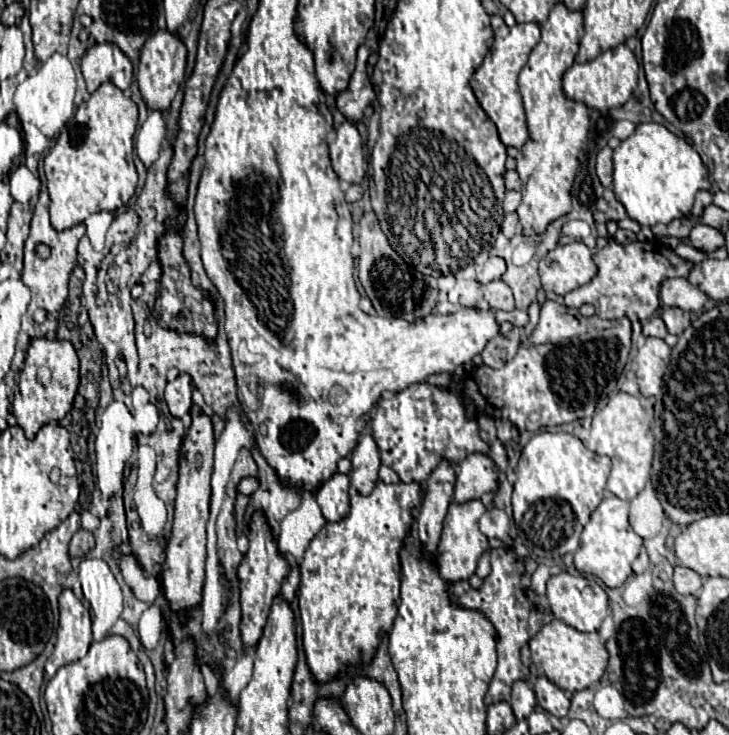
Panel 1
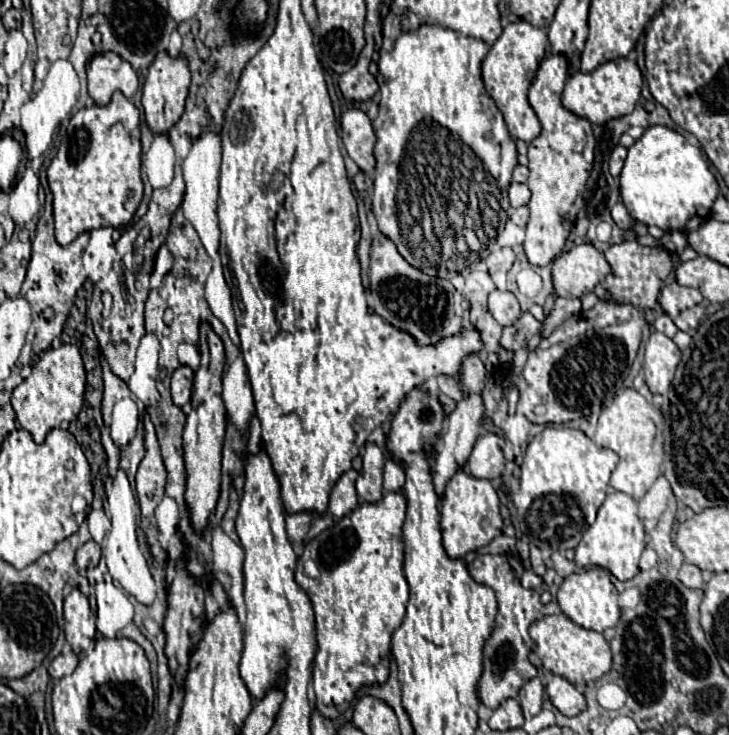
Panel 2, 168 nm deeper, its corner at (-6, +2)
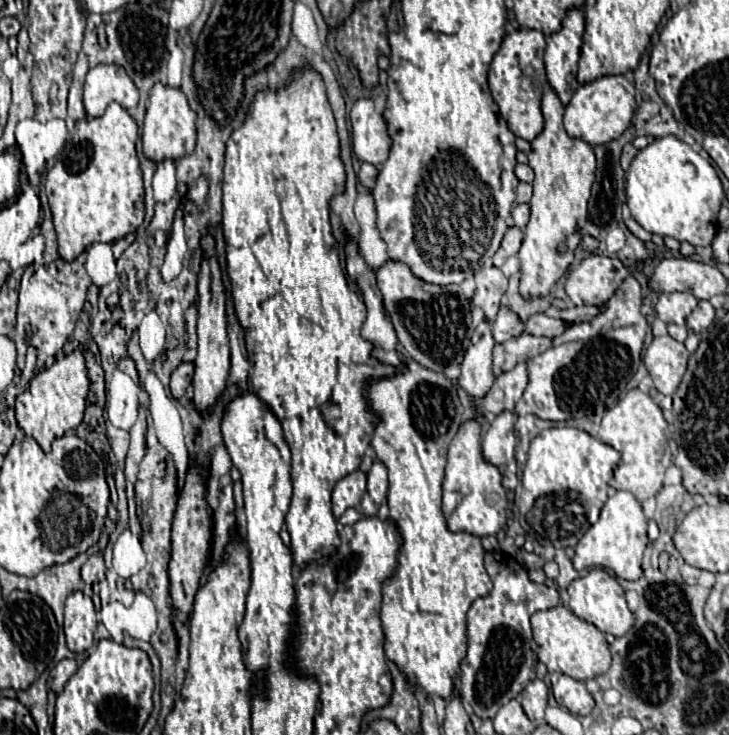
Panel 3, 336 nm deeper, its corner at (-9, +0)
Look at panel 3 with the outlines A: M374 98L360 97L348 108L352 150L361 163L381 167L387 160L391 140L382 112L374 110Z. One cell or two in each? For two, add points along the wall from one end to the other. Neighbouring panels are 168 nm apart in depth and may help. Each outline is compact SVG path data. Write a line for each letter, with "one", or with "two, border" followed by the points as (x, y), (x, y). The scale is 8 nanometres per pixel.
A: one

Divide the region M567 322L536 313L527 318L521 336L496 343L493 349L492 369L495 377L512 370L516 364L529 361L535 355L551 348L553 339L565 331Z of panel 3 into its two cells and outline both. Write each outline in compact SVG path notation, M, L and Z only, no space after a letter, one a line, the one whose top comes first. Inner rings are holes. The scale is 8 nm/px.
M536 313L527 318L523 333L554 339L565 331L565 326L567 322L560 318L549 318L544 313Z
M523 333L521 336L496 343L493 349L492 369L495 377L512 370L516 364L529 361L535 355L542 354L551 348L553 339L549 337L531 336Z

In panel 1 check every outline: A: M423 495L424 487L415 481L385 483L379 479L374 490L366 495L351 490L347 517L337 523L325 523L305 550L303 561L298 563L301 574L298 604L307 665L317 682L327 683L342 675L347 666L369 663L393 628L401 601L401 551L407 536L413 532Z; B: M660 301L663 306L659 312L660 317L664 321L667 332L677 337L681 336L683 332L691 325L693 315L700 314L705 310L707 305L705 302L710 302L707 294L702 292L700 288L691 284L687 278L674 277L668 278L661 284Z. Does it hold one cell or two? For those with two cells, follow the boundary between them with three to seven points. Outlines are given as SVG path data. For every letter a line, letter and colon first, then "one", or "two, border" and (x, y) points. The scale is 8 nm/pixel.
A: one
B: two, border (663, 307), (675, 305), (692, 315)

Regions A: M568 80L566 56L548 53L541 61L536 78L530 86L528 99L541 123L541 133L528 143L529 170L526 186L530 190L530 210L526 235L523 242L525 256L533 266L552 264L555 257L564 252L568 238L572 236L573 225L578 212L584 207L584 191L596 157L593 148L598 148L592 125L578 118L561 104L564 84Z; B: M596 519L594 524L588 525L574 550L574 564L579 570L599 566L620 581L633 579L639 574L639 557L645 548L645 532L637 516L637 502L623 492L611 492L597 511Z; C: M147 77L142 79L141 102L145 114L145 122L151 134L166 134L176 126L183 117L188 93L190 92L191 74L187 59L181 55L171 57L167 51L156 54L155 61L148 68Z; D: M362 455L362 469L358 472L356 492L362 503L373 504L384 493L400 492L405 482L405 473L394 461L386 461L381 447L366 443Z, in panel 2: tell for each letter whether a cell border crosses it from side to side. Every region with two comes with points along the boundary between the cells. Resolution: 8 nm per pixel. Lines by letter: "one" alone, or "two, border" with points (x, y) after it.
A: one
B: one
C: one
D: two, border (386, 461), (383, 466), (381, 483), (384, 492)

